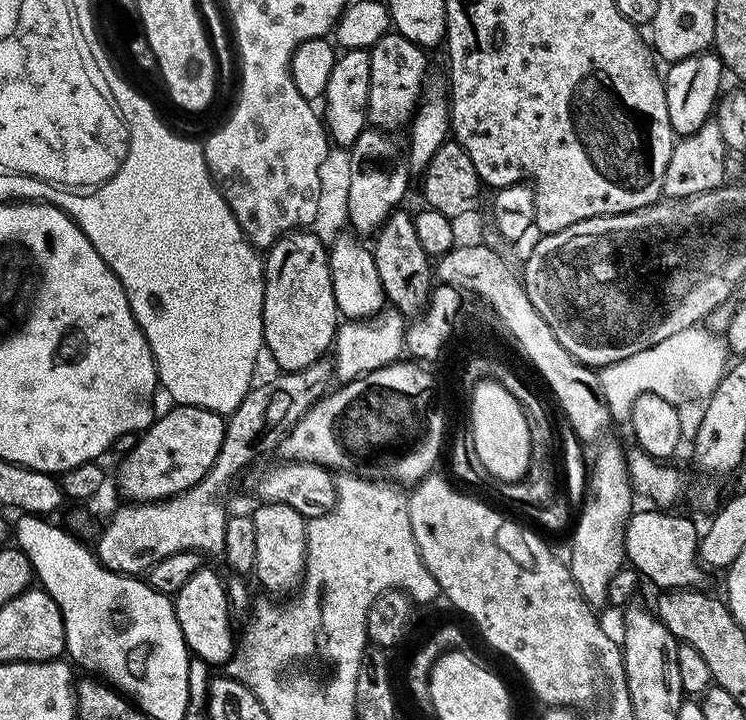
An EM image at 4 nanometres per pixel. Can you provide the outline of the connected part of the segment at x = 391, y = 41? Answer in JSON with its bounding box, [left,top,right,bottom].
[367,30,428,130]

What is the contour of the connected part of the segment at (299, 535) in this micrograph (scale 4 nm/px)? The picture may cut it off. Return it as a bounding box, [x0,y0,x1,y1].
[251,504,308,593]

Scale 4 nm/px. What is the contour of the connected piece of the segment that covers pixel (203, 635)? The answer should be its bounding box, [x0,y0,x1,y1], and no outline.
[174,566,238,666]

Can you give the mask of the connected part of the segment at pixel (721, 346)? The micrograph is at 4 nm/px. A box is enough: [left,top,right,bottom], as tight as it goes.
[599,326,730,421]

